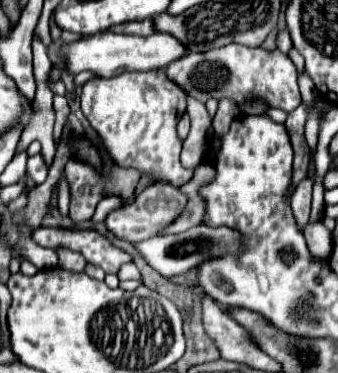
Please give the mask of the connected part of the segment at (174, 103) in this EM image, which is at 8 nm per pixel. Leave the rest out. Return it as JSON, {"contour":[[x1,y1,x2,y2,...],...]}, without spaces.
{"contour":[[154,69,120,73,110,79,90,79,82,87,80,101,86,119,102,137,116,165,138,169,140,175,150,177,150,185,164,181,172,187,182,187,194,177,194,169,180,163,182,139,176,133,176,125,186,111,184,97,186,93,162,69]]}

